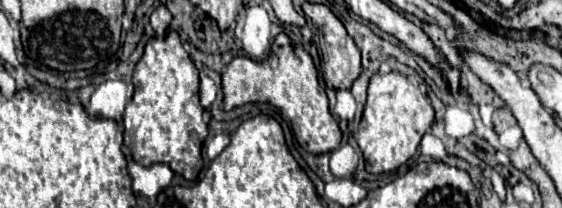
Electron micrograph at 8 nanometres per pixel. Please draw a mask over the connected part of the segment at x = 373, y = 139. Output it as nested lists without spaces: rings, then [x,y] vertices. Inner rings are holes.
[[[390,72],[390,74],[374,74],[368,86],[368,100],[364,106],[364,114],[358,126],[358,146],[366,160],[366,170],[370,174],[392,172],[408,162],[422,140],[422,136],[430,130],[434,122],[434,108],[430,98],[422,94],[414,84],[406,80],[406,76]]]

